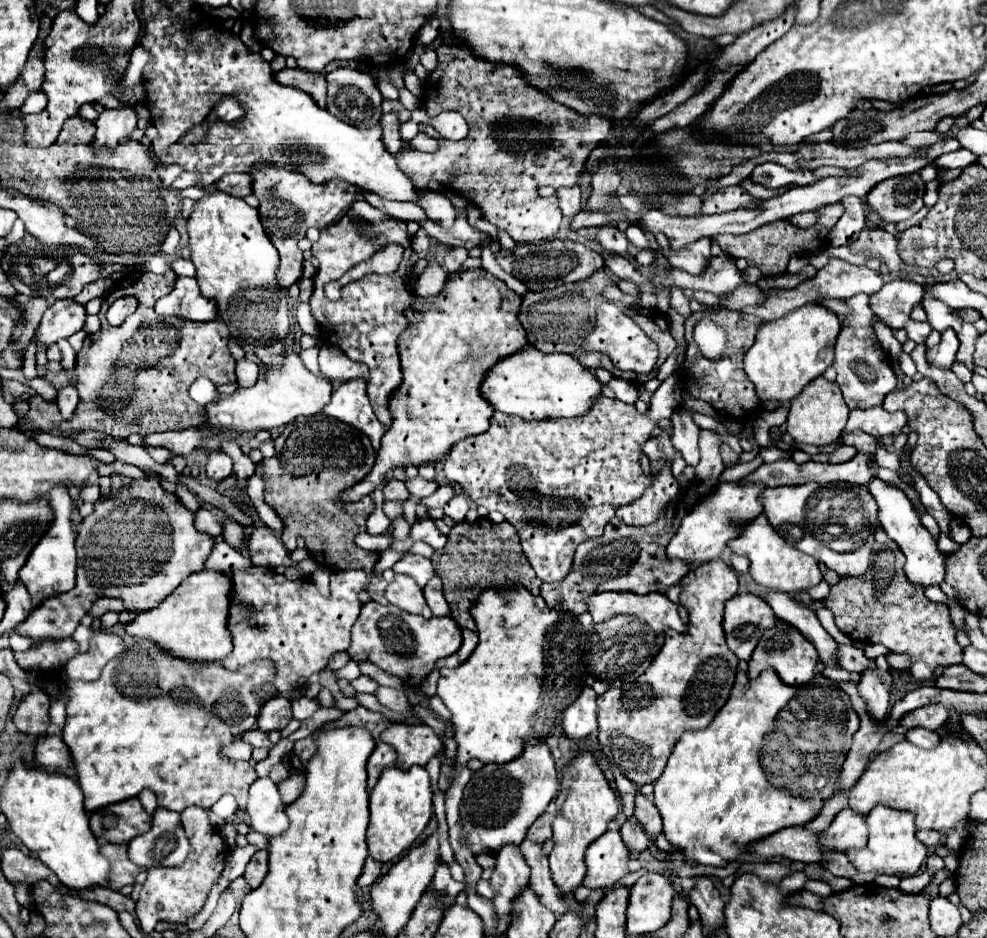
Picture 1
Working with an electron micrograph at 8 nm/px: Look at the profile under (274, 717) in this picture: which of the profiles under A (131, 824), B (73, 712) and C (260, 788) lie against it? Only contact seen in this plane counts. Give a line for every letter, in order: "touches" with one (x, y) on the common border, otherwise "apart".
A: apart
B: touches (260, 707)
C: apart

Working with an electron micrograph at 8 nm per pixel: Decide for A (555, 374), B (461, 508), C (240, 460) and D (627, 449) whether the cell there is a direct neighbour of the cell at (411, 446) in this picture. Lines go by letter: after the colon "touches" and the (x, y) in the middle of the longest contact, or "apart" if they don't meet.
A: touches (486, 371)
B: apart
C: apart
D: touches (472, 435)

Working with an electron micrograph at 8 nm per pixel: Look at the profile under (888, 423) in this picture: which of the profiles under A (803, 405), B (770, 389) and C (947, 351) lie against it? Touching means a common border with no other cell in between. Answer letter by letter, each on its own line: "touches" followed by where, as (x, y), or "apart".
A: touches (844, 425)
B: apart
C: apart

